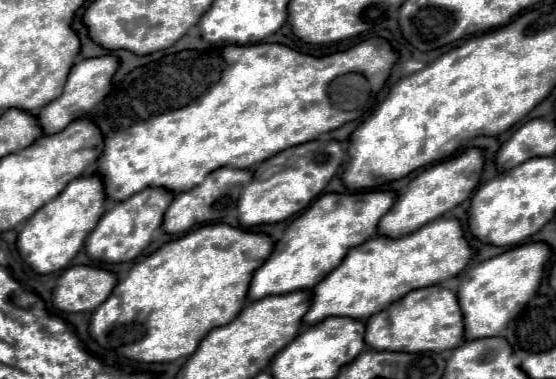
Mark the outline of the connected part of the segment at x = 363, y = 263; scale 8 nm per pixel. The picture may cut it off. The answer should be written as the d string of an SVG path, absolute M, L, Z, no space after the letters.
M441 216L409 236L397 240L385 240L385 236L373 236L361 246L349 250L345 260L313 288L313 304L305 314L305 324L315 324L331 316L351 316L355 320L369 320L373 312L389 308L393 300L401 300L405 292L439 284L453 276L459 276L475 258L463 226L453 216Z

